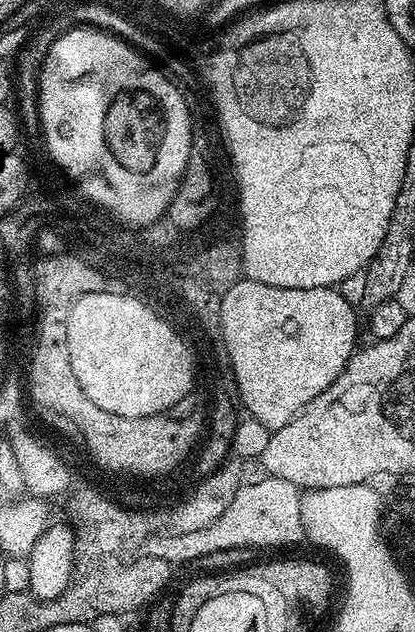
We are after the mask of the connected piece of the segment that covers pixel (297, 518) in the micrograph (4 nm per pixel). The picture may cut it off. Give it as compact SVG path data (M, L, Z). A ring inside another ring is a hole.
M264 476L263 479L253 483L243 483L233 495L233 500L217 521L212 525L206 526L205 529L195 529L190 533L174 532L172 539L180 545L179 553L175 554L172 562L174 564L187 563L195 561L215 553L241 549L243 547L285 547L293 545L304 540L304 525L301 521L300 501L302 494L300 488L293 486L289 481L283 481L281 478Z

